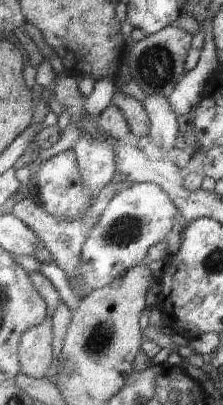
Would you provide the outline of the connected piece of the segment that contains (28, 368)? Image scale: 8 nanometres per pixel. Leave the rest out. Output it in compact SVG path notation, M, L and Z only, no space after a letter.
M51 316L45 322L30 328L23 335L19 349L23 373L33 378L43 378L49 372L53 354L53 322Z

